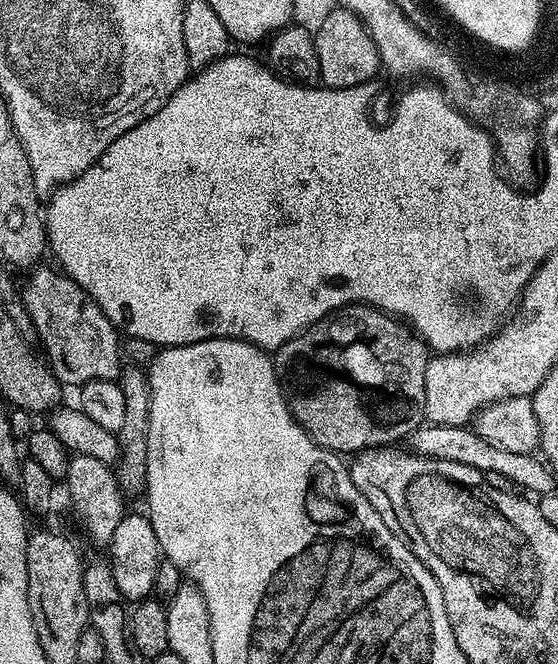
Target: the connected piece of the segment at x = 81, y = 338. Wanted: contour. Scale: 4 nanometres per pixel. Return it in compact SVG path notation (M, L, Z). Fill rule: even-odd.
M37 267L27 273L28 281L25 284L23 281L22 293L24 304L33 318L37 337L42 342L44 339L44 348L48 351L49 356L47 359L50 361L57 379L64 386L68 386L68 384L83 386L91 380L116 380L122 371L122 363L120 364L121 337L118 335L117 328L110 322L110 318L106 318L106 314L98 306L98 302L94 302L94 298L86 288L78 286L78 282L67 274L56 276L55 267L53 267L54 269L44 267Z

